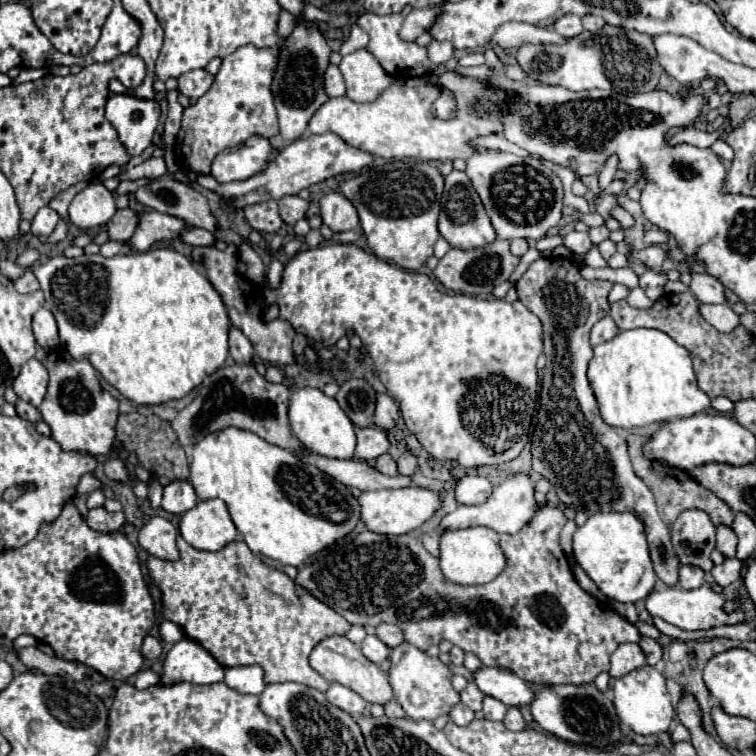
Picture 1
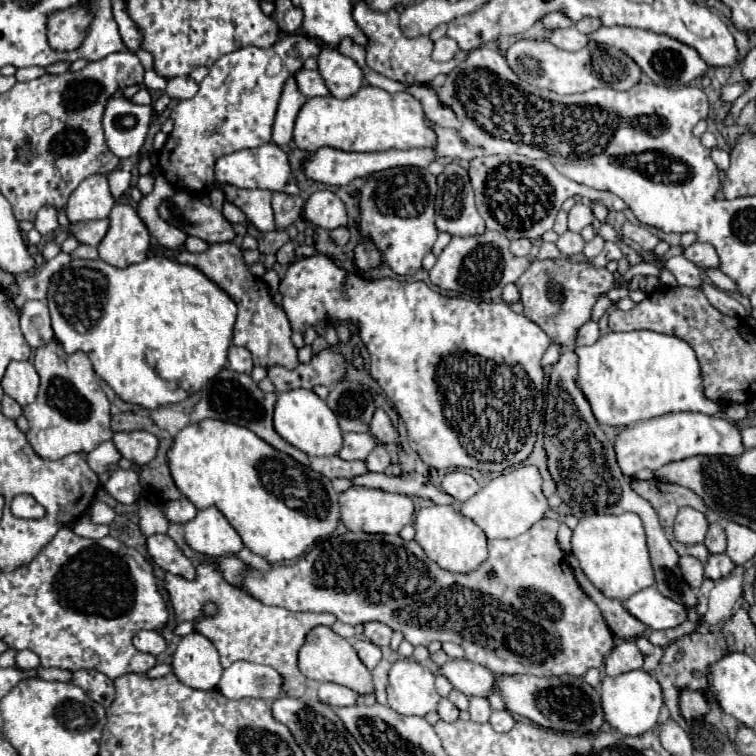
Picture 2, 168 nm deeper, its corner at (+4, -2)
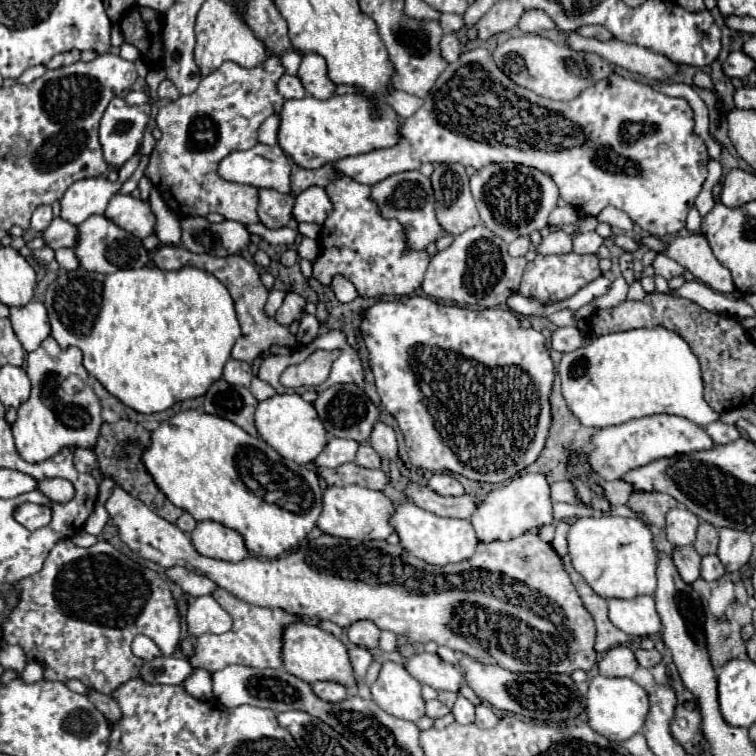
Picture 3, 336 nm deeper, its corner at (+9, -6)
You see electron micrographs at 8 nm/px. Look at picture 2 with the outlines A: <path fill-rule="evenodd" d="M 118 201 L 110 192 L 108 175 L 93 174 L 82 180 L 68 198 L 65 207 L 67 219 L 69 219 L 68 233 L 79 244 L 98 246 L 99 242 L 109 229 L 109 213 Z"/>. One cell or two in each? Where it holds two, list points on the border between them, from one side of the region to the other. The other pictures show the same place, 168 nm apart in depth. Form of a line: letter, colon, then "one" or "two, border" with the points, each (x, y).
A: two, border (107, 219), (99, 218), (70, 223)

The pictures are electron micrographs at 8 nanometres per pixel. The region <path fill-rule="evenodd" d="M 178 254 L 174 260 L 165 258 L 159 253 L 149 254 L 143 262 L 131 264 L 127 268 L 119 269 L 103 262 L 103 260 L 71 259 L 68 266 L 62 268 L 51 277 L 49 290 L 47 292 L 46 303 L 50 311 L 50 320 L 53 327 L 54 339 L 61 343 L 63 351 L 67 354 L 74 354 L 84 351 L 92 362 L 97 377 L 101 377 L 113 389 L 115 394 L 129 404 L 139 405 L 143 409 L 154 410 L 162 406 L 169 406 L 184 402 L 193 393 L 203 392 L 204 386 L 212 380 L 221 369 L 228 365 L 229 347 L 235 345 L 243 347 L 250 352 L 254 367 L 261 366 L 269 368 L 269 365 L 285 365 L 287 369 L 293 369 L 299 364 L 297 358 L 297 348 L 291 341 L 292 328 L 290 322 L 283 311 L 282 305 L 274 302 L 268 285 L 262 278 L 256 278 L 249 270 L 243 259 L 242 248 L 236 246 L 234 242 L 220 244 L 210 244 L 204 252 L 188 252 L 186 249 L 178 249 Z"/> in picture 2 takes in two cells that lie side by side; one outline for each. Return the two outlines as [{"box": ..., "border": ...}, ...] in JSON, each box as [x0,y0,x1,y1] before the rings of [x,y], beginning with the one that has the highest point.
[{"box":[175,242,299,369],"border":[[[234,242],[210,244],[204,252],[188,252],[186,249],[178,249],[175,261],[180,264],[190,264],[201,270],[205,276],[213,280],[215,284],[225,290],[237,305],[238,313],[234,326],[232,345],[243,347],[250,352],[254,367],[269,368],[269,365],[285,365],[287,369],[293,369],[299,364],[297,348],[291,341],[292,328],[283,311],[282,305],[274,302],[268,285],[262,278],[256,278],[249,270],[243,259],[242,248]]]},{"box":[46,253,238,410],"border":[[[159,253],[149,254],[143,262],[131,264],[127,268],[119,269],[103,262],[103,260],[71,259],[68,266],[62,268],[51,277],[46,303],[50,311],[54,339],[61,343],[63,351],[74,354],[84,351],[92,362],[97,377],[101,377],[113,389],[115,394],[129,404],[139,405],[143,409],[154,410],[162,406],[169,406],[184,402],[193,393],[203,392],[204,386],[212,380],[221,369],[228,365],[229,347],[232,346],[234,326],[238,313],[237,305],[231,296],[222,290],[213,280],[210,280],[201,270],[190,264],[180,264]]]}]

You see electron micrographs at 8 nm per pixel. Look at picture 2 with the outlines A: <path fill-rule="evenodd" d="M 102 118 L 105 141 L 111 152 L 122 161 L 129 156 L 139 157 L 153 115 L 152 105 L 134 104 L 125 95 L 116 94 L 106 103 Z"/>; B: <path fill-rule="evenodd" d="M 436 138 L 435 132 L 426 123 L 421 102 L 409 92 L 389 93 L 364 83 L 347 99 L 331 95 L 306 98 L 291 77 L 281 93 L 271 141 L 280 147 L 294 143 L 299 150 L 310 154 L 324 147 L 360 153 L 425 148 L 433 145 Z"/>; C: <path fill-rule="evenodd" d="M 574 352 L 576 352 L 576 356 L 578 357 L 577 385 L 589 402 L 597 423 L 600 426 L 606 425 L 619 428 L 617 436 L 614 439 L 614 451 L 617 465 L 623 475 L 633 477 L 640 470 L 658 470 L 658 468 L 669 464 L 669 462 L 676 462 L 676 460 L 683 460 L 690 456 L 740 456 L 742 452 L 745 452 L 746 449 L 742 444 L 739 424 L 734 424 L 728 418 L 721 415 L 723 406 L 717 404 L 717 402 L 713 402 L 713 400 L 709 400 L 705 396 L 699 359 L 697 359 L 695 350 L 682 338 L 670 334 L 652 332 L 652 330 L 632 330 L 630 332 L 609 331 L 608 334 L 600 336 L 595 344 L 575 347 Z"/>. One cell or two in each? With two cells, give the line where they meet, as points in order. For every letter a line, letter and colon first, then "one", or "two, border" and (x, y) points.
A: one
B: two, border (308, 98), (300, 106), (294, 117), (292, 142)
C: two, border (721, 415), (707, 415), (699, 411), (688, 410), (673, 411), (636, 421), (619, 430)

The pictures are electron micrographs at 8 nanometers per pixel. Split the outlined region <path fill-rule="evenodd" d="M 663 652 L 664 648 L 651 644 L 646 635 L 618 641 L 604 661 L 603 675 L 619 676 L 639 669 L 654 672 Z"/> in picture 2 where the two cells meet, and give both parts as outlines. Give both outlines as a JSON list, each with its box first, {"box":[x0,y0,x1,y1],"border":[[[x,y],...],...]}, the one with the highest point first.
[{"box":[634,635,664,672],"border":[[[646,635],[636,638],[634,641],[637,647],[639,647],[641,654],[644,656],[642,669],[647,672],[654,672],[653,670],[656,669],[656,666],[658,666],[662,656],[664,655],[664,648],[651,644]]]},{"box":[603,639,644,676],"border":[[[634,639],[618,641],[604,661],[603,675],[619,676],[632,670],[642,669],[644,656]]]}]

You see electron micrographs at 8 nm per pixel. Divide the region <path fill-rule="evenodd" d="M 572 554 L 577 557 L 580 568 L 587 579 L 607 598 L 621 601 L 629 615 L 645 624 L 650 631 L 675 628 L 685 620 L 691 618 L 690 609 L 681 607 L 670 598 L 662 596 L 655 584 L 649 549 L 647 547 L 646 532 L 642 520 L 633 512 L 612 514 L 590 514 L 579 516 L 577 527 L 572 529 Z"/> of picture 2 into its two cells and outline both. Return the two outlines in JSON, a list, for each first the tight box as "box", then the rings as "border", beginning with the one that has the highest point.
[{"box":[572,512,655,602],"border":[[[633,512],[612,514],[590,514],[579,516],[577,527],[572,529],[572,554],[577,557],[580,568],[587,579],[607,598],[625,602],[633,594],[655,584],[655,575],[652,568],[649,549],[647,547],[646,532],[642,520]]]},{"box":[622,585,692,631],"border":[[[655,585],[633,594],[622,604],[629,615],[650,631],[675,628],[692,616],[690,609],[662,596]]]}]

